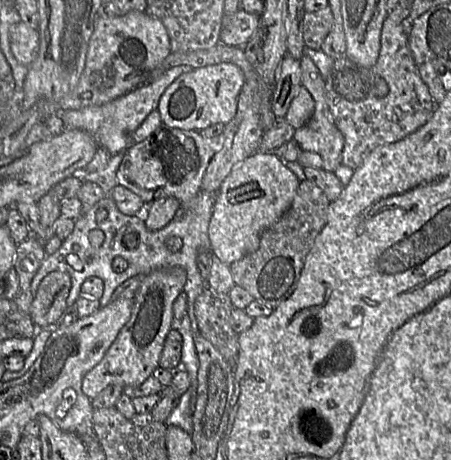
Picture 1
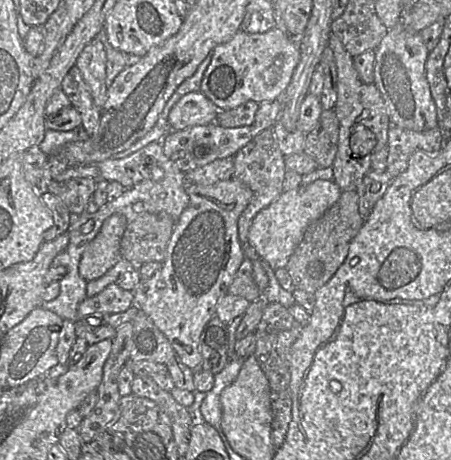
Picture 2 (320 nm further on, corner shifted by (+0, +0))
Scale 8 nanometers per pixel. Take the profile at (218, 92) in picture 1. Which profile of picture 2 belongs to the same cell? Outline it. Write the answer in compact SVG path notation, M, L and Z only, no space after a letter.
M273 28L264 33L239 31L212 52L199 91L220 111L247 101L258 103L281 99L300 60L299 38Z

